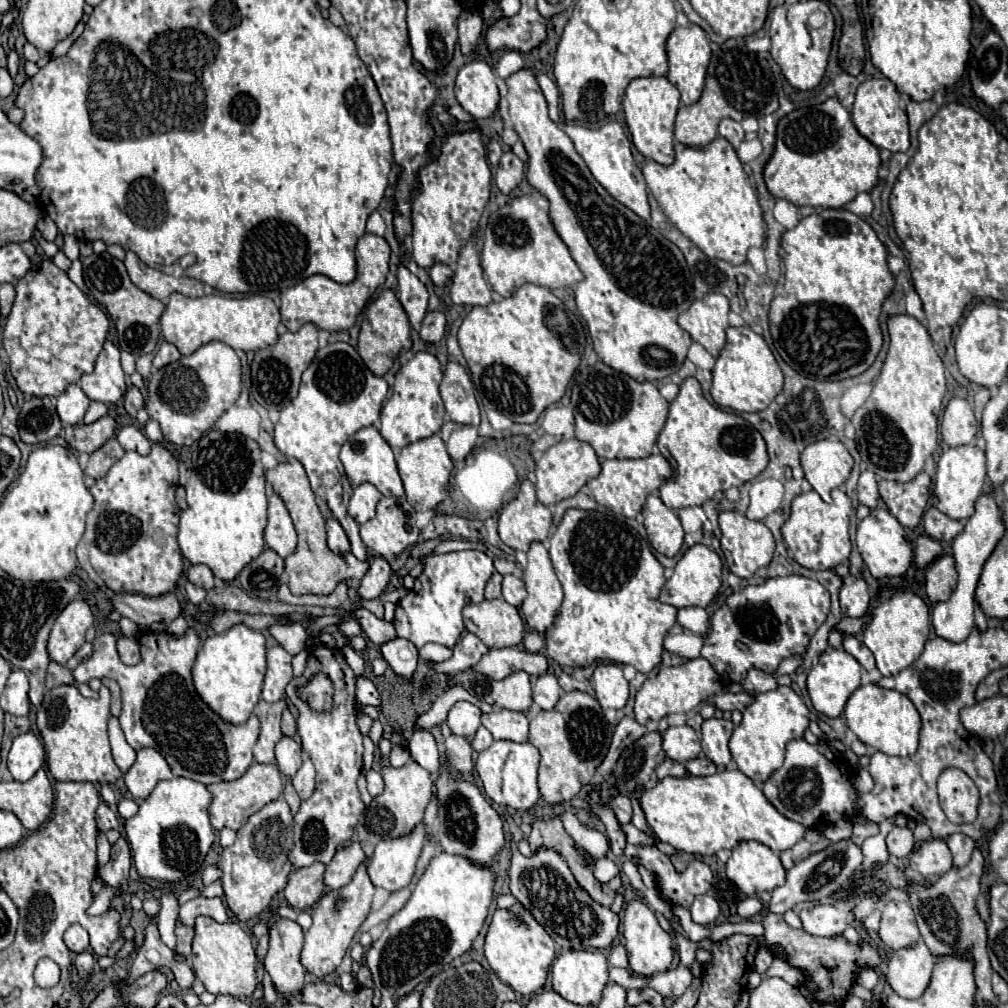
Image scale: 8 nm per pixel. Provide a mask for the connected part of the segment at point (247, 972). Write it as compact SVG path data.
M199 916L195 922L195 938L191 952L191 968L209 994L215 996L251 996L257 986L257 956L251 936L235 922L219 924L209 916Z

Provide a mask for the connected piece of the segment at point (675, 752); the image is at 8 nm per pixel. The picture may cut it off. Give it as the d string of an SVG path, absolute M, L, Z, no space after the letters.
M687 724L673 726L663 734L663 750L669 758L677 762L687 762L701 754L701 738Z

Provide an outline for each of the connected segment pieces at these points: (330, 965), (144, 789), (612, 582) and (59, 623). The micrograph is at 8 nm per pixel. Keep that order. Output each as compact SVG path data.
M363 864L361 868L357 869L347 886L337 888L337 890L329 890L327 894L323 894L313 908L313 924L311 924L309 930L305 930L301 964L305 966L307 972L311 972L317 978L333 974L337 970L337 966L341 964L355 932L359 930L359 926L363 924L363 920L369 914L375 887L366 872L366 865Z
M141 748L137 750L135 764L125 774L125 784L137 800L143 800L153 792L157 782L169 780L171 776L169 764L155 748Z
M577 510L565 512L561 524L549 540L549 556L555 574L563 586L565 598L559 618L547 630L547 654L561 666L583 668L599 660L617 664L631 664L639 672L651 672L663 654L663 638L675 624L677 610L659 602L659 592L665 584L663 566L651 554L647 540L631 526L619 522L613 514L601 510Z
M71 600L57 616L49 636L51 660L65 664L85 642L85 632L93 626L93 614L87 602Z

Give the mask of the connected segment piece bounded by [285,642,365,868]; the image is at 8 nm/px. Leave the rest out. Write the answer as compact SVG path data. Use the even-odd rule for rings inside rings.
M321 642L309 648L309 660L303 676L293 678L287 684L285 692L287 698L299 710L297 732L301 738L301 746L309 754L317 770L317 788L309 800L301 802L301 808L295 814L295 826L293 826L295 848L289 852L289 860L297 868L311 866L317 860L329 864L337 846L353 836L357 820L365 810L361 794L357 790L357 778L363 768L363 736L355 720L355 674L347 664L345 656L341 654L341 650ZM315 672L327 672L337 688L333 700L335 706L331 712L311 712L307 704L303 704L303 700L299 700L297 696L297 686L301 682L307 682L307 676Z

